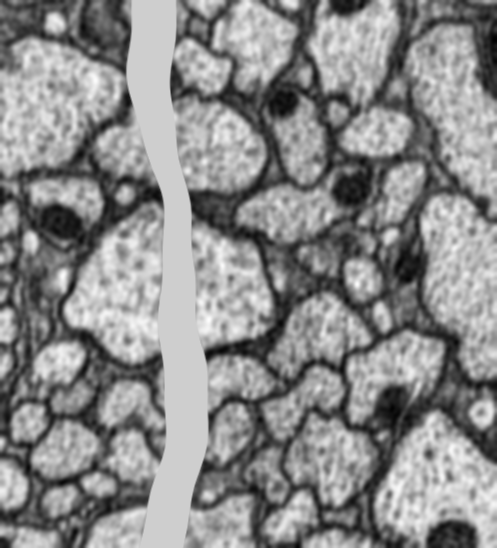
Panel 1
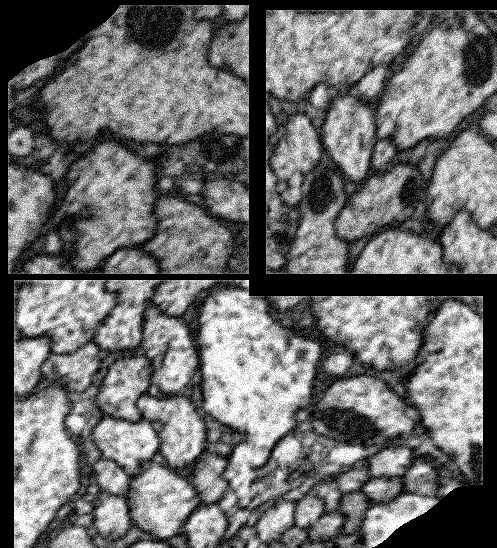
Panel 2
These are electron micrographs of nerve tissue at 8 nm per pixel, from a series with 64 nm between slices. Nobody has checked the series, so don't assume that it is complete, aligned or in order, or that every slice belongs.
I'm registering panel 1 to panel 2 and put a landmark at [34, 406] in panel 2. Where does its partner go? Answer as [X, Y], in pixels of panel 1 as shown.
[244, 524]

